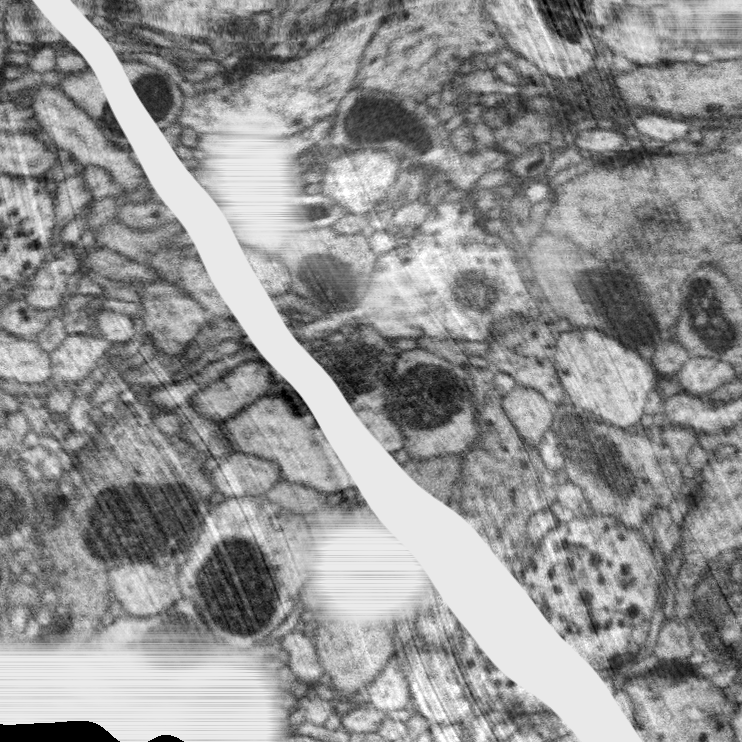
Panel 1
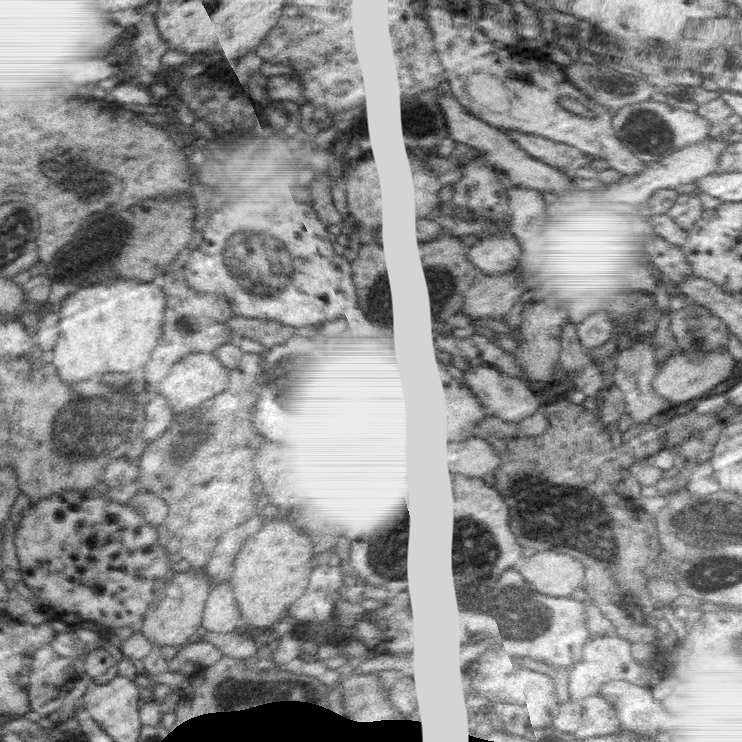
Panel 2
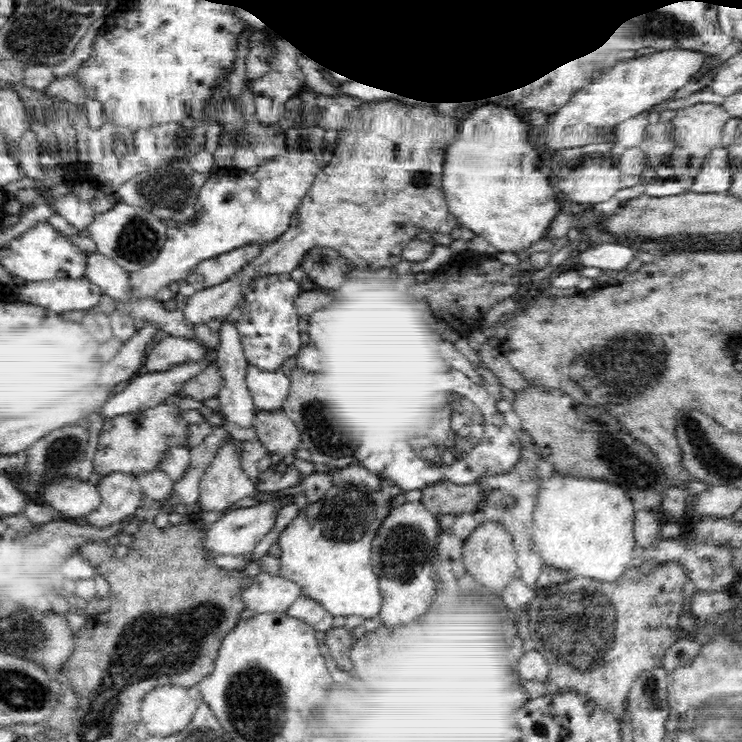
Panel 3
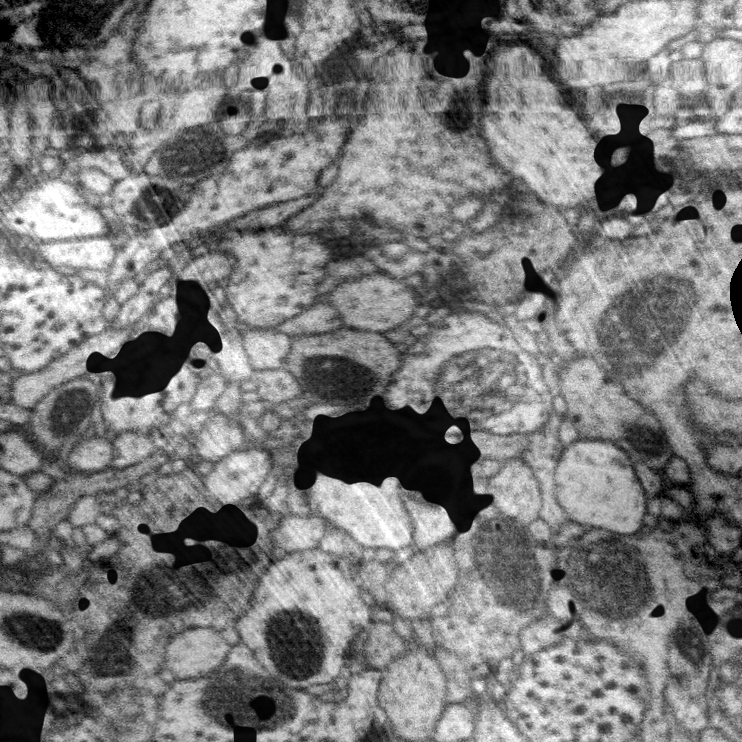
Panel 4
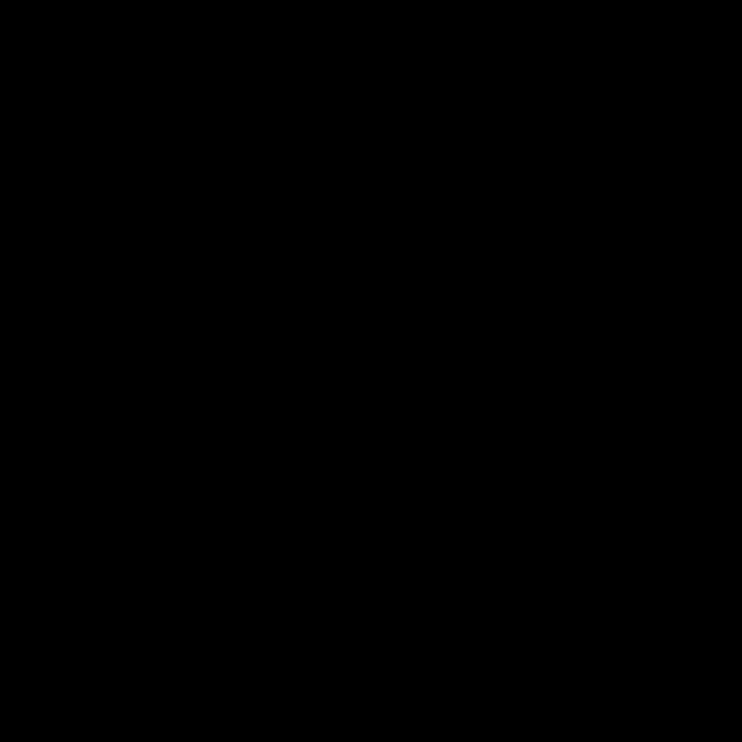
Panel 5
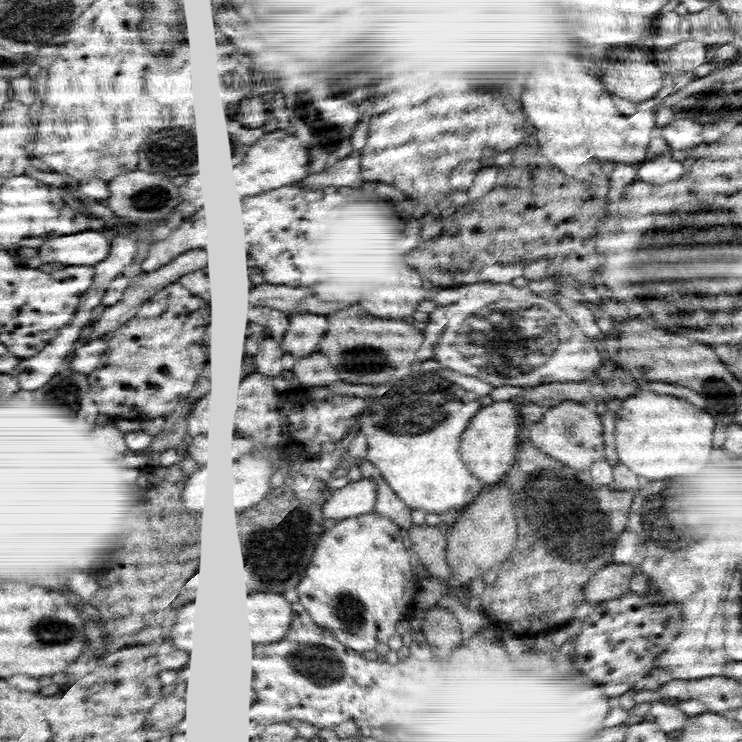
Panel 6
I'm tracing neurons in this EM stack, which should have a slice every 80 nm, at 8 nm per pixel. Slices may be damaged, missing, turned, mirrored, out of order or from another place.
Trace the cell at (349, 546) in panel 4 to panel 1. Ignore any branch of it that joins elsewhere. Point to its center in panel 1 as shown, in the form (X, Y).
(298, 498)

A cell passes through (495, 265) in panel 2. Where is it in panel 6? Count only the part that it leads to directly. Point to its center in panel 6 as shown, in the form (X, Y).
(303, 338)

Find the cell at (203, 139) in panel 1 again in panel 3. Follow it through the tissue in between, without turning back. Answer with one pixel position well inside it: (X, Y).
(211, 273)

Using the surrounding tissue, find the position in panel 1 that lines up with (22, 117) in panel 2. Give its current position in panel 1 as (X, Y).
(714, 179)

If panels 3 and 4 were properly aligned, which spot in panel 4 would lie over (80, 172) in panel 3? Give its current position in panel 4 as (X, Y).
(103, 142)

